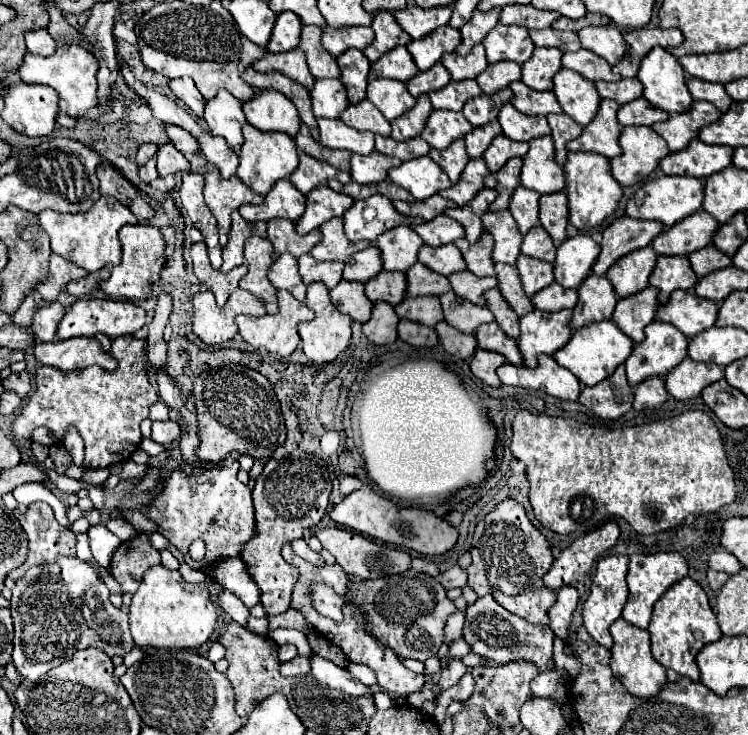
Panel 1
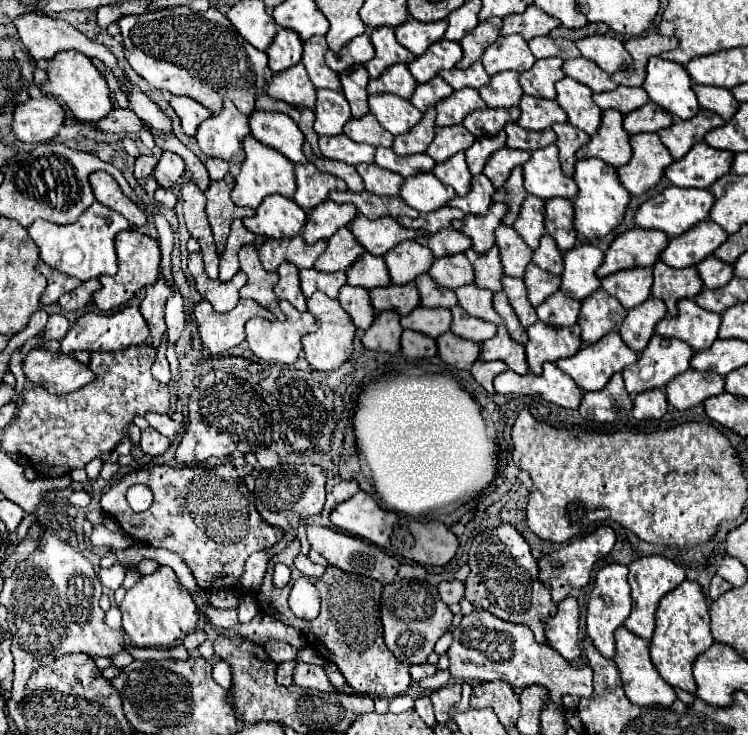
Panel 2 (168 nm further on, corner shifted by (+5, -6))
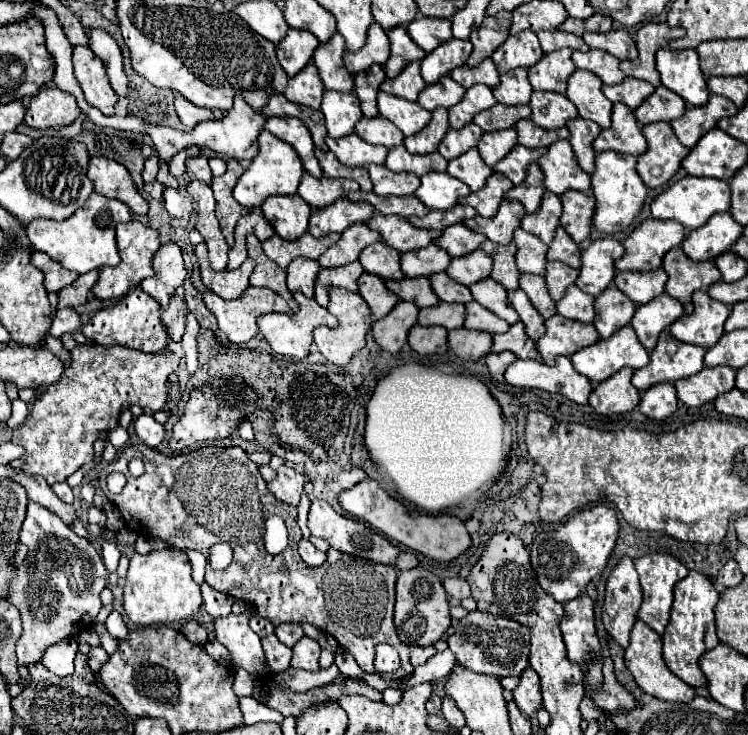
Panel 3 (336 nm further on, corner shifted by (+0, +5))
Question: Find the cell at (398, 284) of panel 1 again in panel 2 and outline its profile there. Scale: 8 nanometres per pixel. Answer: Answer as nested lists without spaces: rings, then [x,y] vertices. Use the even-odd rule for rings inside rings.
[[[414,283],[388,285],[388,287],[372,289],[370,301],[378,313],[380,311],[396,311],[400,315],[408,315],[420,305],[420,295],[418,295],[418,287]]]

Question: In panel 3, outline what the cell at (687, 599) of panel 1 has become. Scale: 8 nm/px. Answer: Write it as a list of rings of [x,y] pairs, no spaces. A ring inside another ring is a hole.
[[[689,572],[687,578],[675,584],[671,620],[663,634],[663,658],[669,670],[693,688],[705,686],[705,676],[699,668],[699,656],[719,644],[719,638],[715,634],[715,618],[713,618],[713,608],[717,600],[719,600],[719,592],[713,588],[711,580],[701,572]]]

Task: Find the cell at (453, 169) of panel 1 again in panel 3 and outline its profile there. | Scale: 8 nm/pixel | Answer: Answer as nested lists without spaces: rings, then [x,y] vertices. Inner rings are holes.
[[[471,148],[463,156],[457,156],[455,160],[449,160],[447,172],[465,182],[471,188],[471,192],[481,190],[487,178],[493,174],[493,170],[481,160],[477,148]]]

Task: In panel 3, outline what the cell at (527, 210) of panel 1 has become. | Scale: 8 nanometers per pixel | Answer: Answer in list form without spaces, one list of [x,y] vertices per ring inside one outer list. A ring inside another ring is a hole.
[[[545,192],[541,198],[541,208],[535,214],[525,214],[521,218],[521,228],[549,244],[553,240],[555,228],[559,226],[559,216],[561,216],[559,196],[553,192]]]

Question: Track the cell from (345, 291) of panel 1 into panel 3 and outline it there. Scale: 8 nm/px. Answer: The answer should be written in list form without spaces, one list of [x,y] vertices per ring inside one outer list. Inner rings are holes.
[[[363,272],[357,282],[359,282],[359,296],[367,302],[367,306],[371,308],[371,314],[377,320],[387,316],[391,312],[391,308],[399,302],[399,298],[393,296],[393,292],[389,292],[385,288],[383,278],[379,278],[375,274]]]

